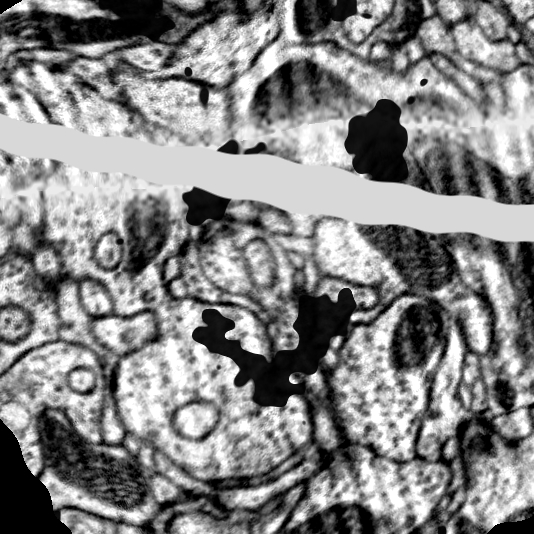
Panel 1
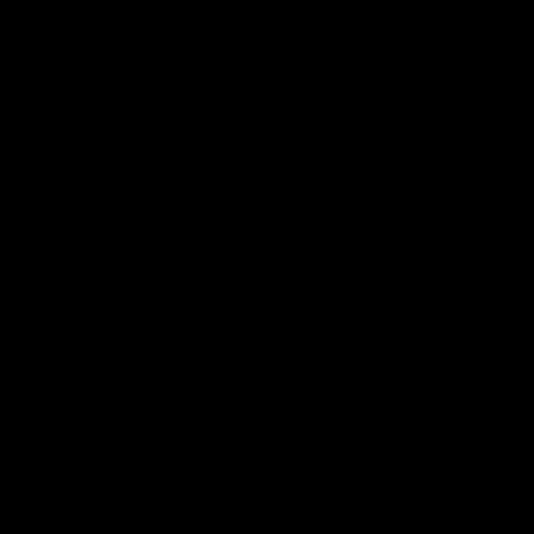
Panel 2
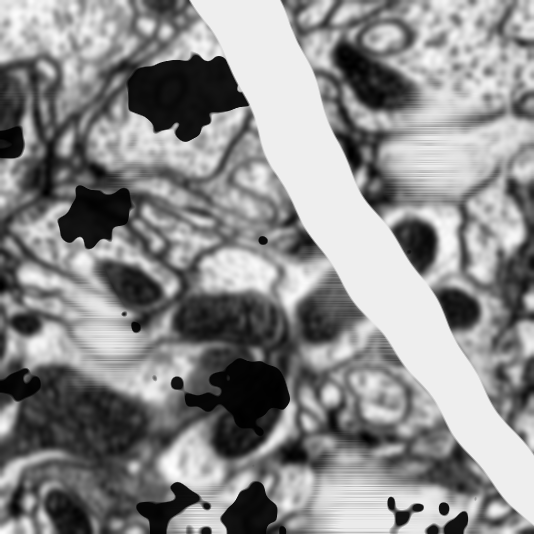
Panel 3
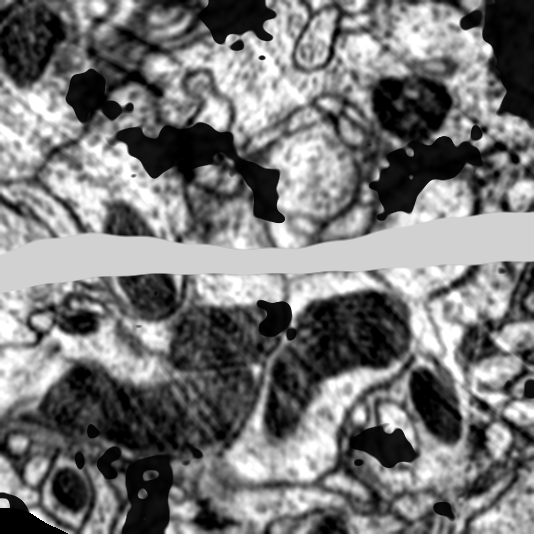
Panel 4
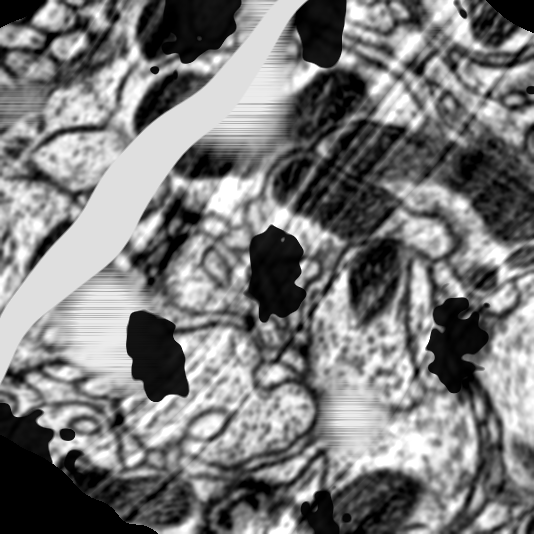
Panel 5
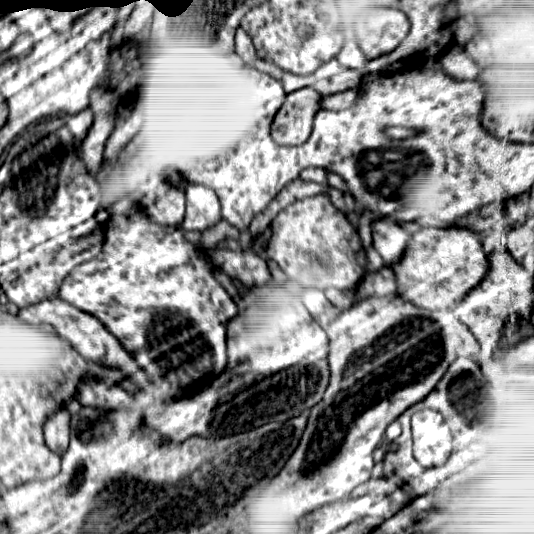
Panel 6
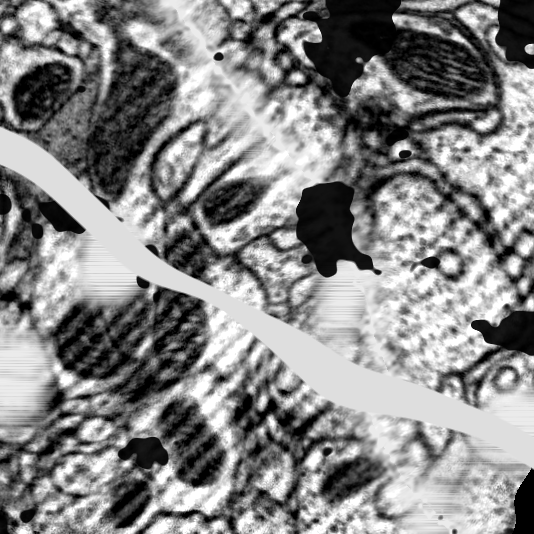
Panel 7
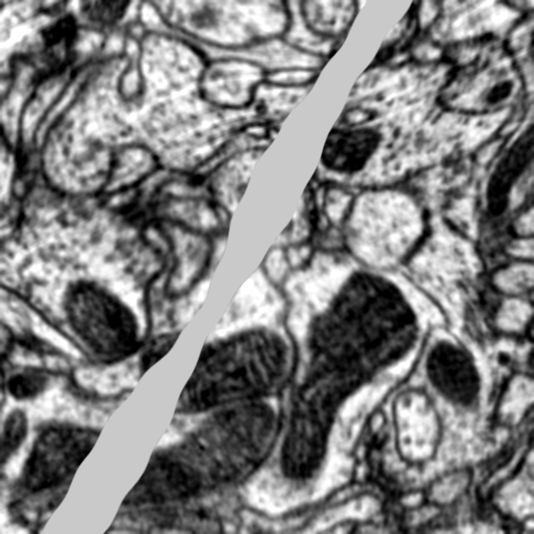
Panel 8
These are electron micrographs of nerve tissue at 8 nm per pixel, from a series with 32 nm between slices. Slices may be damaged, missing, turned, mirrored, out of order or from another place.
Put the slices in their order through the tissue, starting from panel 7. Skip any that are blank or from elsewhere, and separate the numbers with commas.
7, 3, 1, 5, 8, 6, 4

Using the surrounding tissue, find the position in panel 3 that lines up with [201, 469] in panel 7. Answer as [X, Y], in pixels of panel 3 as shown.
[420, 244]

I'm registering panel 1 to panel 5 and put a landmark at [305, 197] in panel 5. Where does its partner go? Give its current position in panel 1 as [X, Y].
[386, 237]

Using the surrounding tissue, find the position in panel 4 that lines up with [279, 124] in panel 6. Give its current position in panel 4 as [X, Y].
[303, 45]

